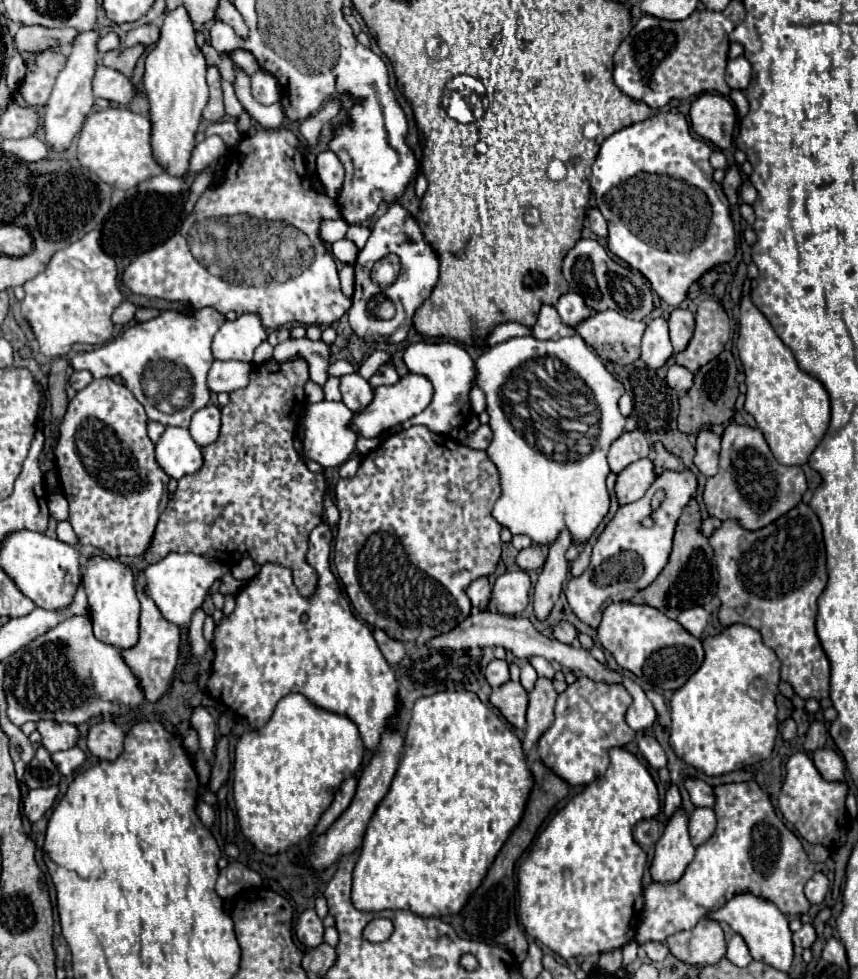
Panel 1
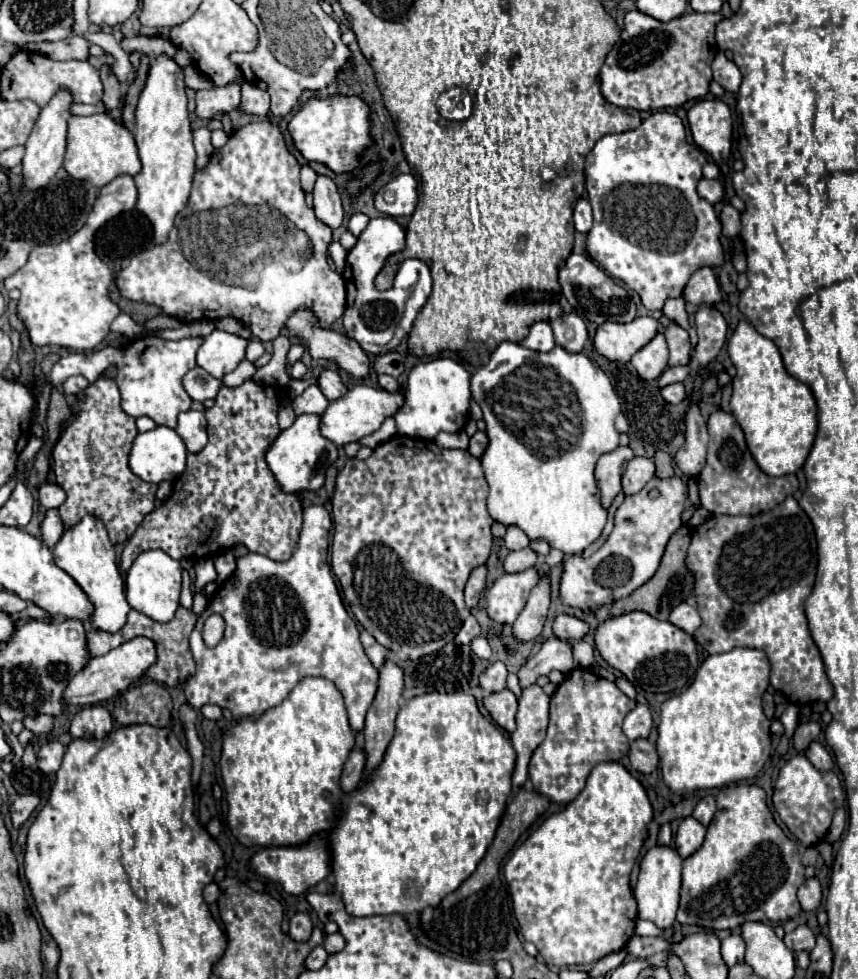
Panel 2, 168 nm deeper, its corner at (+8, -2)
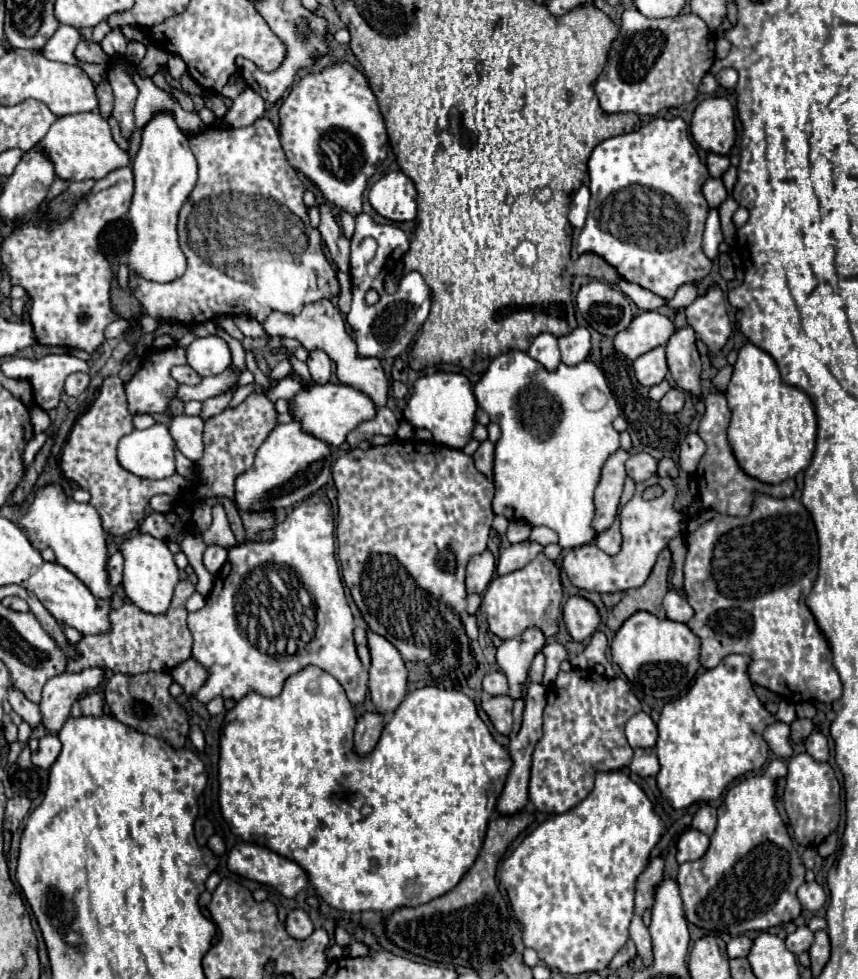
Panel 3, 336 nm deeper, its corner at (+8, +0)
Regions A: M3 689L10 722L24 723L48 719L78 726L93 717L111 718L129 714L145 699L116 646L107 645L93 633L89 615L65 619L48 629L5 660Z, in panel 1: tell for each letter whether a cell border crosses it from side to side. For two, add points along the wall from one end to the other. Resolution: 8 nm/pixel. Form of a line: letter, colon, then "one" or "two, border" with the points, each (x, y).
A: one

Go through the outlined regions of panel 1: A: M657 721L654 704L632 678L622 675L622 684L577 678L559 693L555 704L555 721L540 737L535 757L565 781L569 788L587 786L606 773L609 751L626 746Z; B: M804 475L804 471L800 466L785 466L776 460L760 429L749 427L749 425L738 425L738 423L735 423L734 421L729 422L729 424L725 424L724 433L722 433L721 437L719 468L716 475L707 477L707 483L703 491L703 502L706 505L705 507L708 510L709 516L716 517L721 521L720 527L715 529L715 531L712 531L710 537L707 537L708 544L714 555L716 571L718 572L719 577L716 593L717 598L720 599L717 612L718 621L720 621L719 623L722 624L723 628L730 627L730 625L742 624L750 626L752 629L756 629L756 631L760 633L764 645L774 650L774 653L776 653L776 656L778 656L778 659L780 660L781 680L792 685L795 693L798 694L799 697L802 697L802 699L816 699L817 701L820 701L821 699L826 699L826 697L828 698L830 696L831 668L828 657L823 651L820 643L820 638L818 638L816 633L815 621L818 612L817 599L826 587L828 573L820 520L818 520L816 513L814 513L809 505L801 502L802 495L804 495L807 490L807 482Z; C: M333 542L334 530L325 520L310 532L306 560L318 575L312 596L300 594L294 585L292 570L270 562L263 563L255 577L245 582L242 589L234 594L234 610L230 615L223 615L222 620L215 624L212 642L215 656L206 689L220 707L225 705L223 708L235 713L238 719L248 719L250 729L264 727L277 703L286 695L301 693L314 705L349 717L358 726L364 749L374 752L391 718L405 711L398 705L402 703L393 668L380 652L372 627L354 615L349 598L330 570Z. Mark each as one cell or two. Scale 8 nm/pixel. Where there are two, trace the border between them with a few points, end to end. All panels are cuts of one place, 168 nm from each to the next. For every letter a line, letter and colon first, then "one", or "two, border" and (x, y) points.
A: two, border (621, 684), (632, 700), (626, 709), (625, 722), (634, 731), (639, 733)
B: two, border (800, 503), (769, 524), (755, 529), (745, 528), (735, 518), (721, 522)
C: one

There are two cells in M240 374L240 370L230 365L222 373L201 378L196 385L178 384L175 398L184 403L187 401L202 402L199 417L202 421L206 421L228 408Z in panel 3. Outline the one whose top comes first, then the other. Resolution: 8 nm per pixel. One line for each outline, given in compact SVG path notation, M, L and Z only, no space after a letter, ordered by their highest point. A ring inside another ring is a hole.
M230 365L222 373L201 378L201 381L197 382L196 385L178 384L175 398L184 403L187 403L187 401L204 402L236 387L240 374L240 370Z
M236 387L230 388L226 393L222 393L222 395L217 397L211 397L211 399L202 402L202 409L199 413L200 419L206 421L207 419L211 419L211 417L222 413L224 409L227 409L235 390Z

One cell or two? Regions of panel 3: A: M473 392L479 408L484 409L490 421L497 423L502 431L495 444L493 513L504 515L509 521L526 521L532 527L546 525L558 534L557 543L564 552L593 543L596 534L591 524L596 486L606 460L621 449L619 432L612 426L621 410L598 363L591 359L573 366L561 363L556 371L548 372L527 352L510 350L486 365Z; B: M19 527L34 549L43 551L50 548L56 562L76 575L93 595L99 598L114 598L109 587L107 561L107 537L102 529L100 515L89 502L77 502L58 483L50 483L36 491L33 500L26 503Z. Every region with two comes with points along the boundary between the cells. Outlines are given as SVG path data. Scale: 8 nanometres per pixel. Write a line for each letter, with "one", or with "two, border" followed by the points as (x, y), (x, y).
A: one
B: one

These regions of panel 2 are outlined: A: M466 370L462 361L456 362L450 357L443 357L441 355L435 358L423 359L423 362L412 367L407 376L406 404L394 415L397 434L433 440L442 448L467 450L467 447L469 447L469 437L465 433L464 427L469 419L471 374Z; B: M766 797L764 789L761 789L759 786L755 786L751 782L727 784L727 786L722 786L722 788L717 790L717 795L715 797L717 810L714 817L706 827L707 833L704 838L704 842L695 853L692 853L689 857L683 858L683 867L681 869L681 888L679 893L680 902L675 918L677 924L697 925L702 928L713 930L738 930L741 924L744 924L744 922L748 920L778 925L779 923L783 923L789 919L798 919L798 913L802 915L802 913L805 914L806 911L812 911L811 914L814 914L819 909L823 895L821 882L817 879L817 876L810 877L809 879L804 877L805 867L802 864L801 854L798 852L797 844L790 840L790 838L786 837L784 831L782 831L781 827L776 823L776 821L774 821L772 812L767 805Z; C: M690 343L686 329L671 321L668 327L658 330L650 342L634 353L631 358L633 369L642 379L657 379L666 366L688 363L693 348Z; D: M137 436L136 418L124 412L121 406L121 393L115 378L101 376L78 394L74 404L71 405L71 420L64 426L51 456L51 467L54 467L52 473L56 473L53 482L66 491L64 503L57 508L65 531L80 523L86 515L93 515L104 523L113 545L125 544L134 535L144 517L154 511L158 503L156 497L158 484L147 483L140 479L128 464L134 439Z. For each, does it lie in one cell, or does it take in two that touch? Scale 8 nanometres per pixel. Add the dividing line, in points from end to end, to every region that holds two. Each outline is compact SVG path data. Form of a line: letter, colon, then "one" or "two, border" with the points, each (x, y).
A: two, border (463, 430), (455, 432), (442, 430), (432, 439)
B: two, border (805, 878), (796, 892), (796, 898), (802, 912)
C: two, border (663, 331), (668, 350), (668, 365)
D: one

